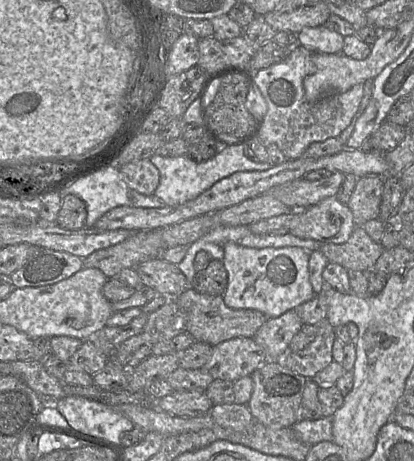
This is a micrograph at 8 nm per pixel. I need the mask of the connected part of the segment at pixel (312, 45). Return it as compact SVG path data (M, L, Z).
M324 25L303 28L297 34L297 37L300 45L312 52L339 54L342 52L344 45L344 37Z

